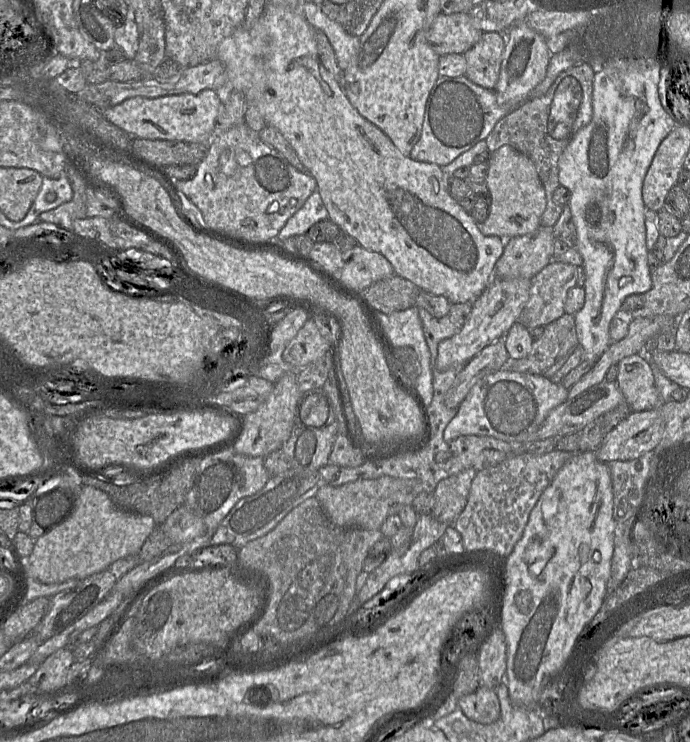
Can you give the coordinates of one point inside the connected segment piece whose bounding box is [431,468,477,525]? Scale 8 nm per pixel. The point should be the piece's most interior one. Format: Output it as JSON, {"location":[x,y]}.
{"location":[451,494]}

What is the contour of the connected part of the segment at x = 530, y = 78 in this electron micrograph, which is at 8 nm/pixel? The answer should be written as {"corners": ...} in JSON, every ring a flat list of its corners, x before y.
{"corners":[[515,24,507,31,507,43,502,55,499,78,494,91,505,104,522,104,533,89,541,83,550,62,551,54,542,35,526,24]]}

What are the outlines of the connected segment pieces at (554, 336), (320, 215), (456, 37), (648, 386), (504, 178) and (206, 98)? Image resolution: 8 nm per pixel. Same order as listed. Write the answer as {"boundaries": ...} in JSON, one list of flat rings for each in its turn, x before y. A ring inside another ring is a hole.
{"boundaries":[[[563,314,560,318,544,327,544,332,532,343,531,351,521,359,508,359,504,370,543,376,550,379,567,361,578,347,574,315]],[[315,190,302,207,286,221,274,240,283,242,291,236,305,234,314,223,327,218,328,212,319,192]],[[439,13,427,34,431,48,438,54,464,54,480,39,482,31,473,26,468,13]],[[645,354,631,355,618,363,616,384,633,412,657,408,661,403,653,365]],[[501,146,490,154,485,182,490,197,490,211,487,219,478,224,483,235,510,239,533,233,541,227,546,195,535,165,527,156,511,146]],[[204,89,198,93,165,95,156,98,131,97,102,110,102,114,110,123,132,137,207,143,209,148,220,105,220,94,212,89]]]}

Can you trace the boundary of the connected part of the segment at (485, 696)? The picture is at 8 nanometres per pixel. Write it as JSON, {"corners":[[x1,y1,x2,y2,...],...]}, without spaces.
{"corners":[[485,686,459,698,458,706,466,717,481,724,490,724,500,716,500,702,495,689]]}

